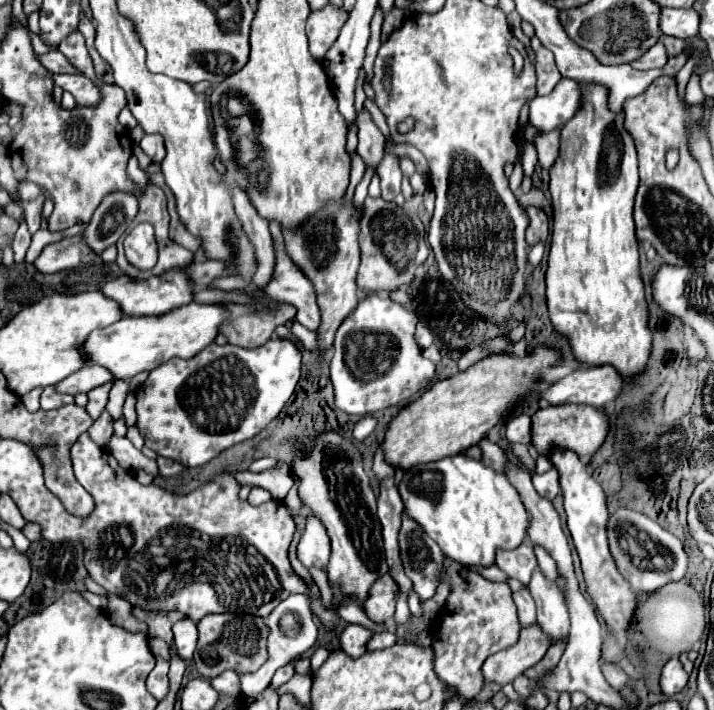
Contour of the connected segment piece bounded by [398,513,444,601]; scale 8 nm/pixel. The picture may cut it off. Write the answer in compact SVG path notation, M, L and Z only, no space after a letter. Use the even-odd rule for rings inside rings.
M402 513L398 543L400 543L402 565L408 579L414 585L414 591L420 595L422 601L430 599L440 583L438 577L444 559L440 547L406 513Z

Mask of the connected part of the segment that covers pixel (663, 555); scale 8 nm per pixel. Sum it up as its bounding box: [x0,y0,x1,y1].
[608,509,688,593]

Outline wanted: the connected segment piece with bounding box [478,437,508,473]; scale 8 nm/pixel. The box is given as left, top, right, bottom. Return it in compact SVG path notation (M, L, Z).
M484 437L484 441L480 441L478 445L480 445L480 451L482 451L482 463L492 467L498 473L504 473L504 465L508 463L506 453L496 443L492 443L488 437Z

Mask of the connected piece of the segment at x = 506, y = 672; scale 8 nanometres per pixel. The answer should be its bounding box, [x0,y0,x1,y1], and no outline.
[482,625,548,685]

